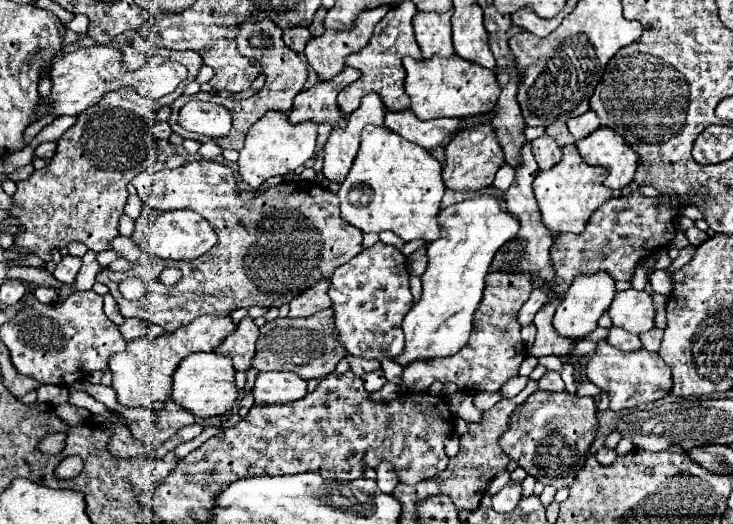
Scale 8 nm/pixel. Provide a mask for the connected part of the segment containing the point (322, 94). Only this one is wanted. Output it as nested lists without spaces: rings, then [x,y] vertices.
[[[345,68],[343,74],[335,76],[331,82],[319,82],[309,90],[299,92],[293,100],[293,108],[289,114],[291,124],[299,122],[315,122],[315,124],[331,124],[333,128],[343,128],[345,118],[337,108],[337,94],[353,84],[359,78],[359,70]]]

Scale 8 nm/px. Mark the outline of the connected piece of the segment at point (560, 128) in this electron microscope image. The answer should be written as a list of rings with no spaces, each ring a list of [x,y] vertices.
[[[555,120],[555,124],[549,124],[545,128],[545,134],[549,134],[551,138],[555,138],[561,148],[567,146],[567,144],[571,144],[571,142],[575,142],[575,138],[571,136],[571,132],[567,130],[567,124],[561,122],[561,120]]]

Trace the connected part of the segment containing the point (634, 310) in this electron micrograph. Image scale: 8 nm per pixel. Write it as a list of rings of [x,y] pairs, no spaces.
[[[633,288],[617,292],[609,308],[613,326],[635,334],[651,330],[655,326],[655,314],[657,310],[653,304],[653,296],[647,292],[637,292]]]

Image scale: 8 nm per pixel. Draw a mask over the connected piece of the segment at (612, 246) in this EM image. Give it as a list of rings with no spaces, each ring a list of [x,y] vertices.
[[[647,188],[647,192],[635,190],[629,196],[611,198],[603,204],[603,210],[597,212],[597,220],[587,224],[581,234],[559,232],[555,234],[555,242],[551,246],[551,264],[555,270],[555,290],[563,296],[571,282],[579,276],[593,276],[597,272],[607,272],[615,282],[631,280],[639,262],[653,254],[653,250],[667,246],[675,238],[675,220],[681,216],[681,210],[691,206],[691,198],[695,192],[689,192],[685,198],[675,198],[675,202],[661,200],[661,192],[655,188]]]

